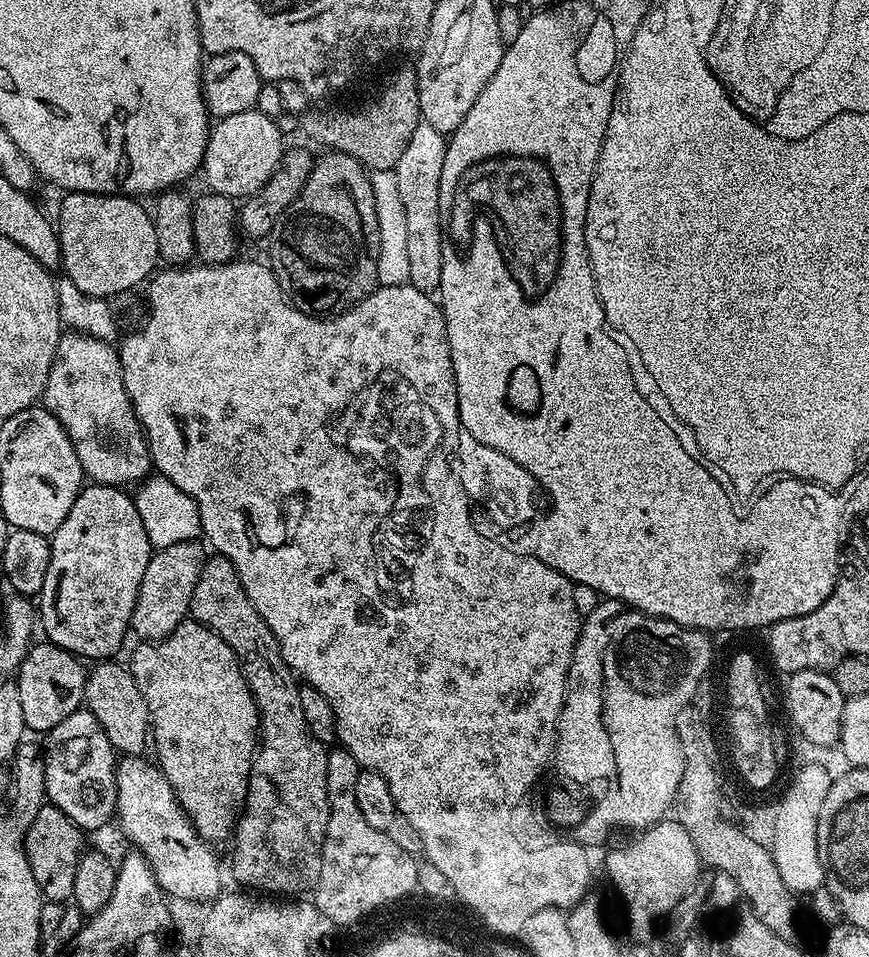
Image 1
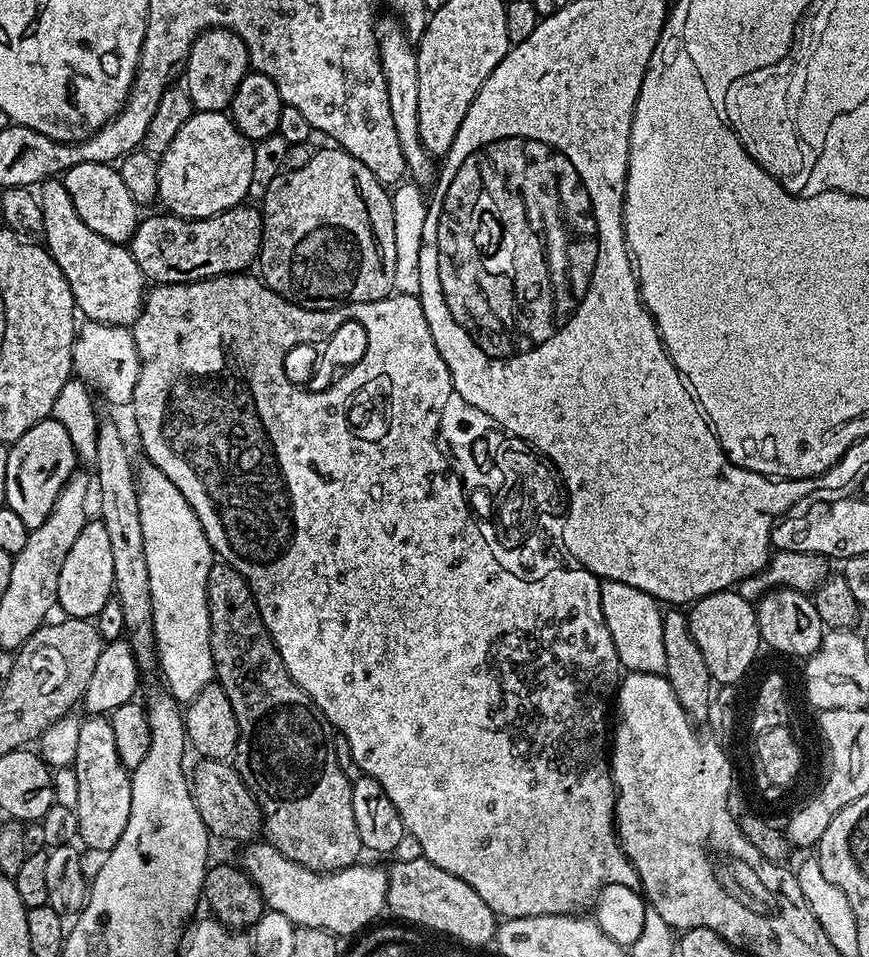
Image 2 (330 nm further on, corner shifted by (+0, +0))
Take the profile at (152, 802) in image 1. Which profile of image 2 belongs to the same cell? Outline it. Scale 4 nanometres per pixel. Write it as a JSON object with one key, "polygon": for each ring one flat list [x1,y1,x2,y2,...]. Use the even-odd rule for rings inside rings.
{"polygon":[[252,842,245,848,248,849,244,852,242,867,254,886,258,886,267,910,284,914,296,928,317,928,343,938,354,932,363,933,369,925,381,919,380,911,385,911,388,874,383,867,357,862,342,870,315,872,292,862,273,844]]}

